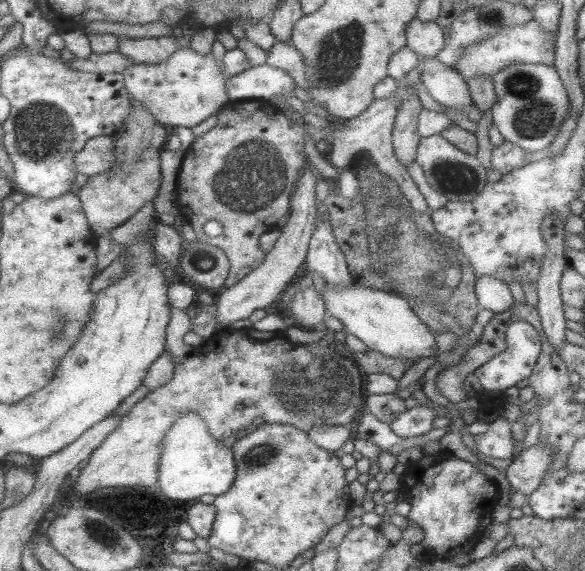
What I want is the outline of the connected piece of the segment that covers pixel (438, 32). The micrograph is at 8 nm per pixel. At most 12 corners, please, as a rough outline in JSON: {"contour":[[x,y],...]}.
{"contour":[[415,18],[409,47],[421,57],[445,50],[446,30],[438,21]]}

